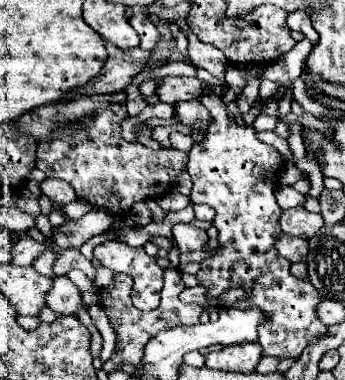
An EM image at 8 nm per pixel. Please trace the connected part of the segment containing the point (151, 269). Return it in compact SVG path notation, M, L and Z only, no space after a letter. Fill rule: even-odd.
M106 241L94 247L94 257L102 267L112 269L114 273L126 273L134 279L132 285L132 303L140 311L152 311L160 303L162 291L162 269L156 265L156 259L146 255L142 247L134 249L120 241Z

